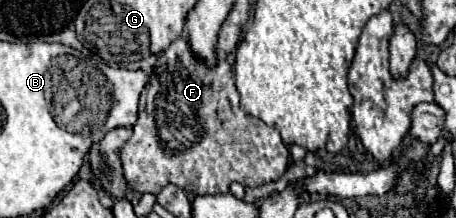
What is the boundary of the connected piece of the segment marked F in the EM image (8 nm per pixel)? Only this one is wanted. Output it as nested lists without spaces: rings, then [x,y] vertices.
[[[180,36],[160,54],[156,70],[150,76],[148,86],[140,96],[140,116],[134,126],[132,138],[120,150],[120,162],[124,178],[130,190],[140,194],[158,194],[168,182],[180,186],[188,194],[226,194],[232,182],[240,182],[248,188],[278,180],[288,166],[288,148],[276,128],[266,126],[262,120],[246,114],[238,102],[238,90],[228,62],[218,60],[216,68],[194,60],[186,38]]]

